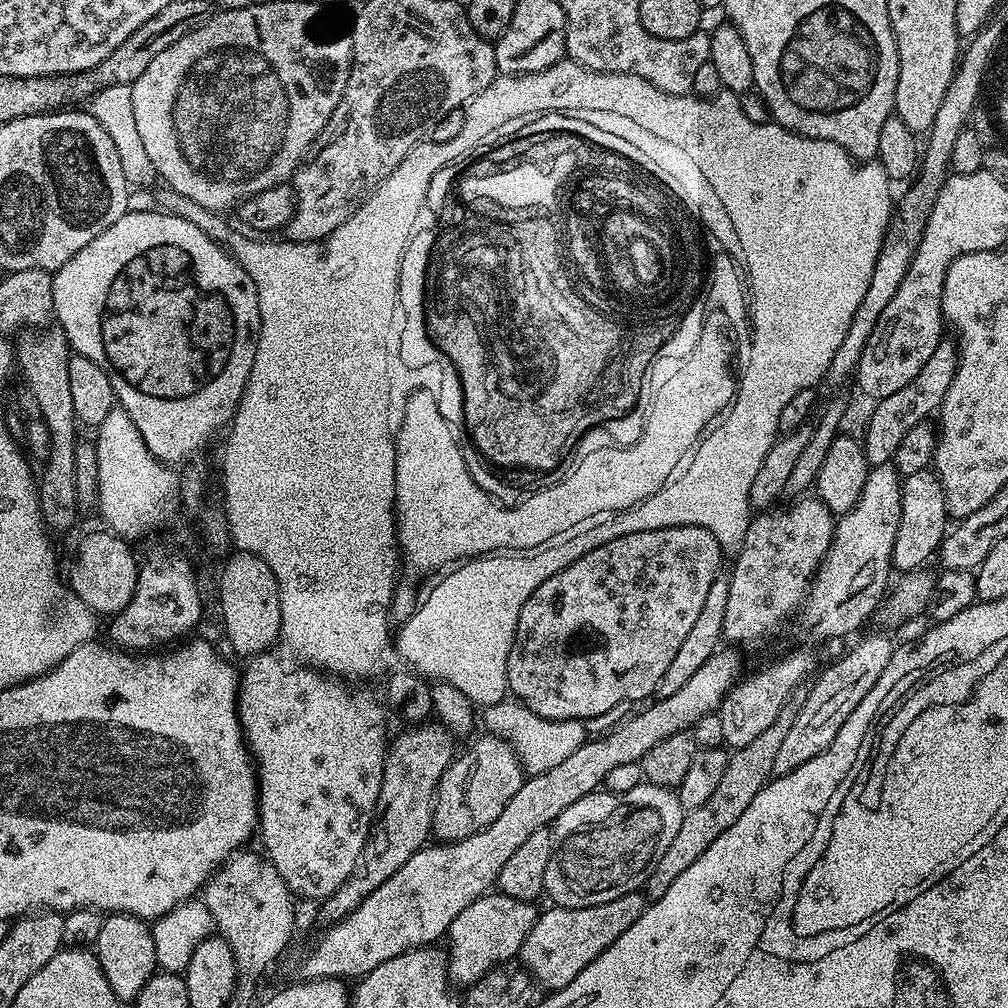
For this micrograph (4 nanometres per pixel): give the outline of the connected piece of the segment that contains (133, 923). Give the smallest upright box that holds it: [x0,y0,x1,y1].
[94,915,157,1002]

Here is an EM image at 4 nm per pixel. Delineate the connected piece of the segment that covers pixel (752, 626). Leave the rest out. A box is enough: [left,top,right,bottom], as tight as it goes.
[723,498,834,644]

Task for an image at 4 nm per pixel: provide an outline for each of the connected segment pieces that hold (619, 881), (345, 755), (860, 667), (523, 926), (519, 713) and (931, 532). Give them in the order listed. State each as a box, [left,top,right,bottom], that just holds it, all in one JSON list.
[[543,782,686,908],[238,654,386,902],[773,636,894,777],[446,890,538,986],[484,700,588,775],[892,471,950,573]]

